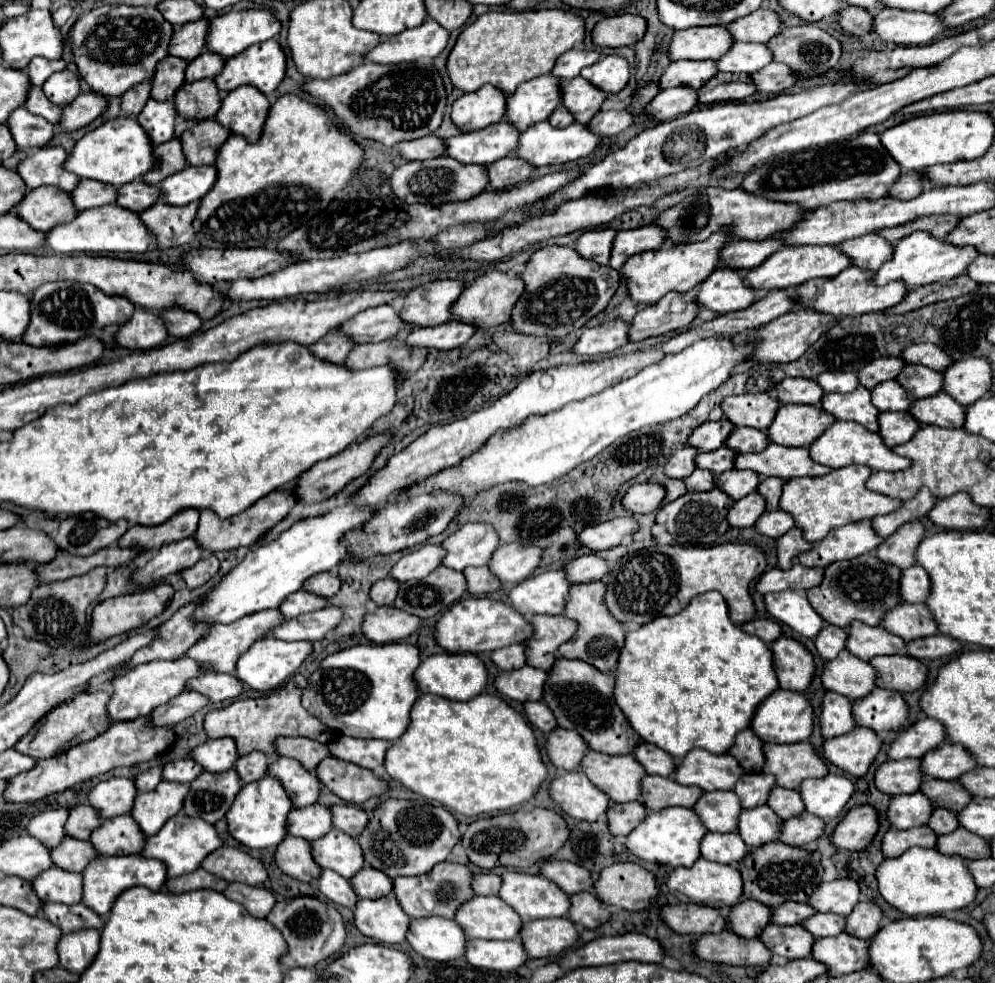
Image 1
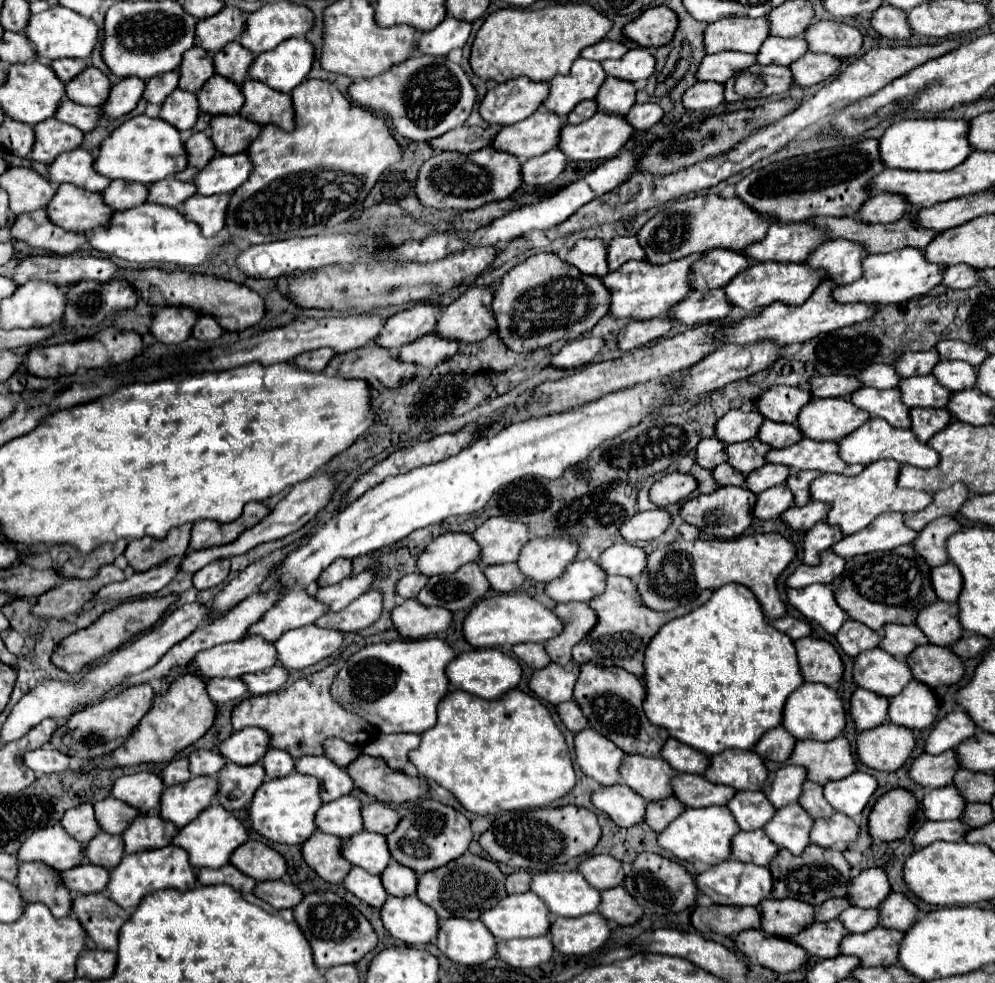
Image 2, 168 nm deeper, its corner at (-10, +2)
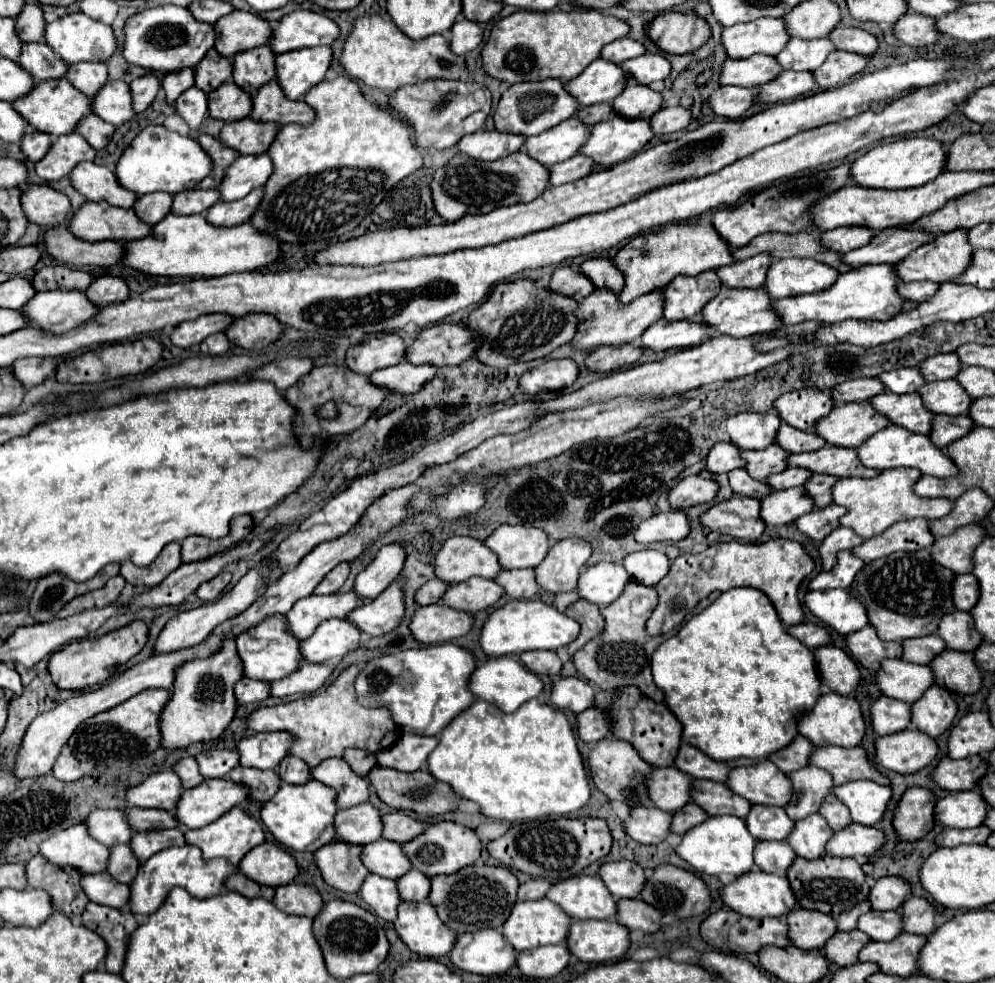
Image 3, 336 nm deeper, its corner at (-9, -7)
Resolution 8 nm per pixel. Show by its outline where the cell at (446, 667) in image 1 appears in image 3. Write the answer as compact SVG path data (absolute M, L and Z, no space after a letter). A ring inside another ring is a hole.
M497 657L497 659L487 659L483 665L479 665L475 669L475 673L469 677L469 689L471 689L471 693L475 693L477 699L495 705L503 713L513 713L525 701L537 697L543 691L543 683L541 683L539 675L531 673L517 659L513 659L513 657Z

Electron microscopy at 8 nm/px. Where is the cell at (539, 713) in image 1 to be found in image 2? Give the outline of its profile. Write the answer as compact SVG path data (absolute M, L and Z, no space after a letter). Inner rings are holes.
M572 700L572 702L562 702L558 706L558 714L562 718L562 722L566 724L568 730L572 730L574 734L578 734L580 730L584 730L588 726L586 716L580 712L580 706Z

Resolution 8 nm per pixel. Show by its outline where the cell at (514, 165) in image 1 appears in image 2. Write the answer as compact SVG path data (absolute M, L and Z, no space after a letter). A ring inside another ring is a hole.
M558 148L546 152L542 156L530 158L522 164L524 182L528 186L546 186L564 172L568 162L570 162L568 156L564 156L564 152L560 152Z

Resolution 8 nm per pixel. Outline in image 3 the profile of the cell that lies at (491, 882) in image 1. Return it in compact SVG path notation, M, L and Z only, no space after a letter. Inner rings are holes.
M531 879L523 885L519 885L519 893L517 893L517 899L519 901L527 901L527 899L541 899L545 897L547 889L551 887L549 881L543 881L543 879Z

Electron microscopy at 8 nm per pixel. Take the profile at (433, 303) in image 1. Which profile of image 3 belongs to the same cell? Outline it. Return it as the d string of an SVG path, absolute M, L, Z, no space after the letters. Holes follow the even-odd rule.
M393 333L375 335L365 343L349 347L347 351L347 367L367 375L371 375L375 369L397 365L403 359L407 359L407 345Z

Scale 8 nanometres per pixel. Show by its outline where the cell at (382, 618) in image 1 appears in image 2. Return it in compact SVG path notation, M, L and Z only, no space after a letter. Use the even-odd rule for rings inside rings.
M406 600L394 608L392 622L404 638L426 638L448 630L452 612L446 608L428 608L418 600Z

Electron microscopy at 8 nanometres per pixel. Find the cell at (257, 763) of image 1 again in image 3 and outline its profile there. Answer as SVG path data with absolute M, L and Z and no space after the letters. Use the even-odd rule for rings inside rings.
M285 757L279 765L279 777L285 783L307 783L309 781L309 767L301 761L301 759L293 759L293 757Z

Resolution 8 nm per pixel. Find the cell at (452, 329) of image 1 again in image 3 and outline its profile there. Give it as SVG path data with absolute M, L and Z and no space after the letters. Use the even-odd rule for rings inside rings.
M401 361L399 365L377 369L371 375L371 381L375 381L375 385L387 385L393 393L417 393L435 377L435 373L435 365L413 365L409 361Z

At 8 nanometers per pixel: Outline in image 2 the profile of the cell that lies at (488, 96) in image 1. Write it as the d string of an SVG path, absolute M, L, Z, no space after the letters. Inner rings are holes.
M520 76L488 90L480 104L480 114L488 124L508 126L532 116L546 94L548 82L534 82Z

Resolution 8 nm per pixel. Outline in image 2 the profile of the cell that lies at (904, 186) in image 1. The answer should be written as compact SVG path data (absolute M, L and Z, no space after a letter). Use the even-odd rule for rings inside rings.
M872 194L864 208L858 212L858 220L868 220L868 224L892 224L892 220L900 220L904 216L904 210L908 208L908 202L898 194Z

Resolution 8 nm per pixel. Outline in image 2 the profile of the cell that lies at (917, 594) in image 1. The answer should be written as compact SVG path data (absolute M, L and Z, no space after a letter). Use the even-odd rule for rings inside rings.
M942 564L932 570L932 586L940 600L956 602L960 596L960 572L956 572L954 564Z

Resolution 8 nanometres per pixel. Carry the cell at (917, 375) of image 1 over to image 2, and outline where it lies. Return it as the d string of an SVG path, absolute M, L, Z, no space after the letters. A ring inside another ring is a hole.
M942 360L934 372L932 372L938 382L952 390L952 392L958 392L958 390L968 390L968 388L974 388L976 386L976 368L970 366L970 364L964 364L964 362L958 362L958 360Z

